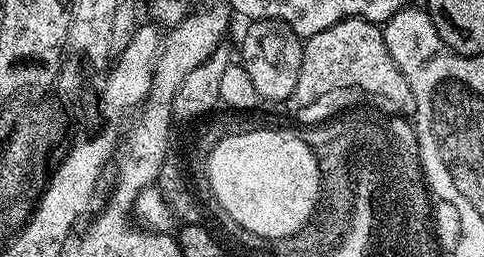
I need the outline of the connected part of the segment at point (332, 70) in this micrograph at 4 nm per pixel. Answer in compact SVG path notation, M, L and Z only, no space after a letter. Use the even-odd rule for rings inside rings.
M346 18L343 22L316 32L316 36L305 39L300 64L300 80L288 100L288 106L302 106L310 98L318 98L322 90L335 90L337 86L363 86L366 90L375 90L379 96L385 96L388 104L402 106L404 96L409 95L408 80L396 68L396 60L384 44L382 26L363 18Z

